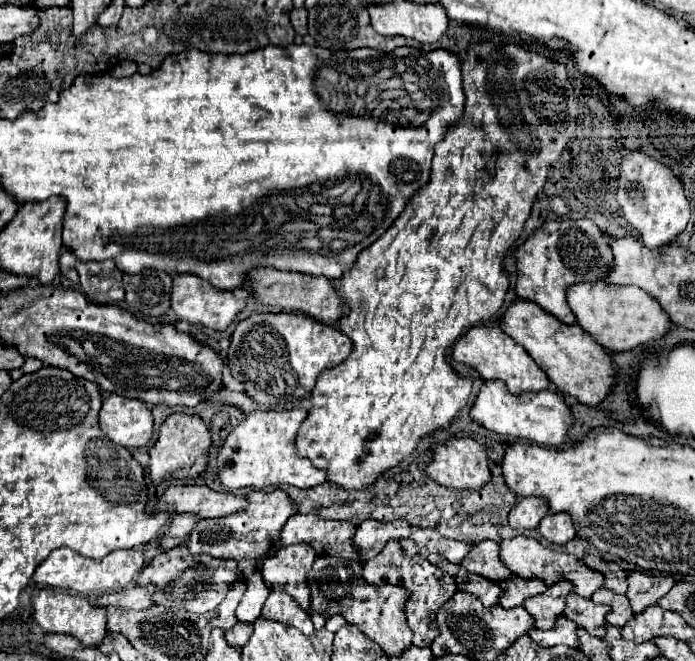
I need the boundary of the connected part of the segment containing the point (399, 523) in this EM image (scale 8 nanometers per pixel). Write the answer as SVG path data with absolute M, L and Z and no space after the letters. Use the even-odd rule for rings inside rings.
M364 520L354 534L354 546L358 548L360 560L374 558L380 554L386 542L408 538L410 526L406 520L392 520L392 522L378 522L378 520Z

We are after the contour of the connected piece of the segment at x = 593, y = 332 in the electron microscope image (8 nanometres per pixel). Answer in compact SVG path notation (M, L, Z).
M602 280L578 282L566 288L566 300L576 316L578 326L610 352L632 350L646 344L648 340L658 340L672 326L668 314L660 308L660 304L654 302L654 298L650 298L638 286L612 286Z

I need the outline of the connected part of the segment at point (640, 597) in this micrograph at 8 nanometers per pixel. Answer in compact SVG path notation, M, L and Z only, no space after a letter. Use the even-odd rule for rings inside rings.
M630 572L626 598L630 600L632 612L640 614L646 606L656 604L674 584L676 582L672 576L650 576L644 572Z

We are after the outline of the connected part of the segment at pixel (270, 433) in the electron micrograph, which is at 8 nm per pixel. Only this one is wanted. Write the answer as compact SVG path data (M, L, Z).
M302 408L294 410L256 410L250 412L230 434L226 436L222 448L216 454L218 478L228 490L236 488L270 488L280 484L290 484L296 488L314 488L326 480L326 472L318 470L308 458L300 458L294 450L294 438L298 426L304 422L306 412Z

